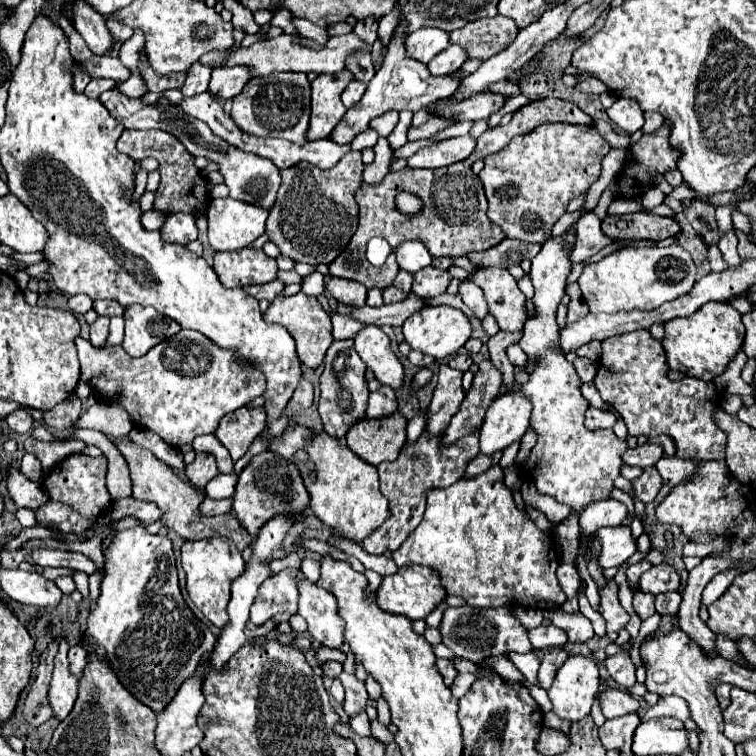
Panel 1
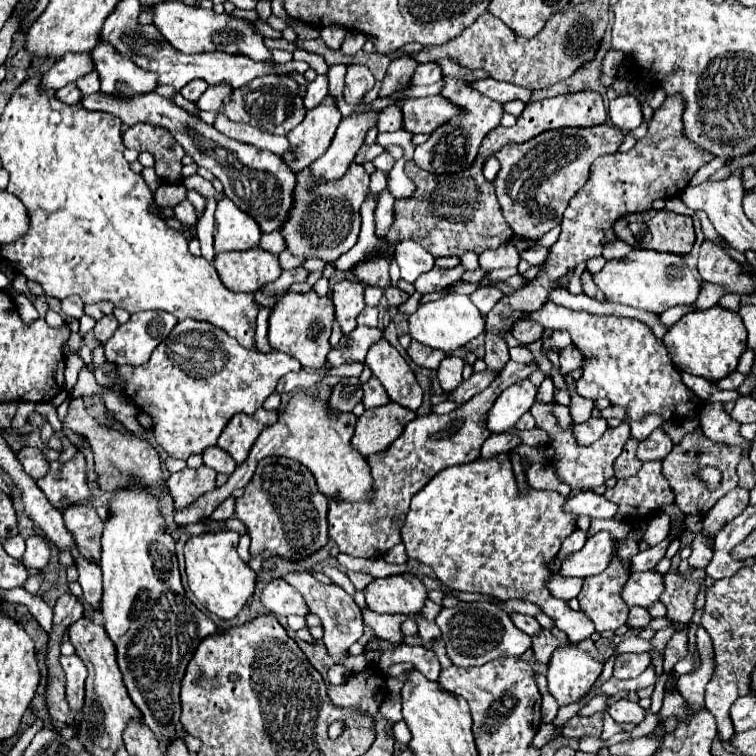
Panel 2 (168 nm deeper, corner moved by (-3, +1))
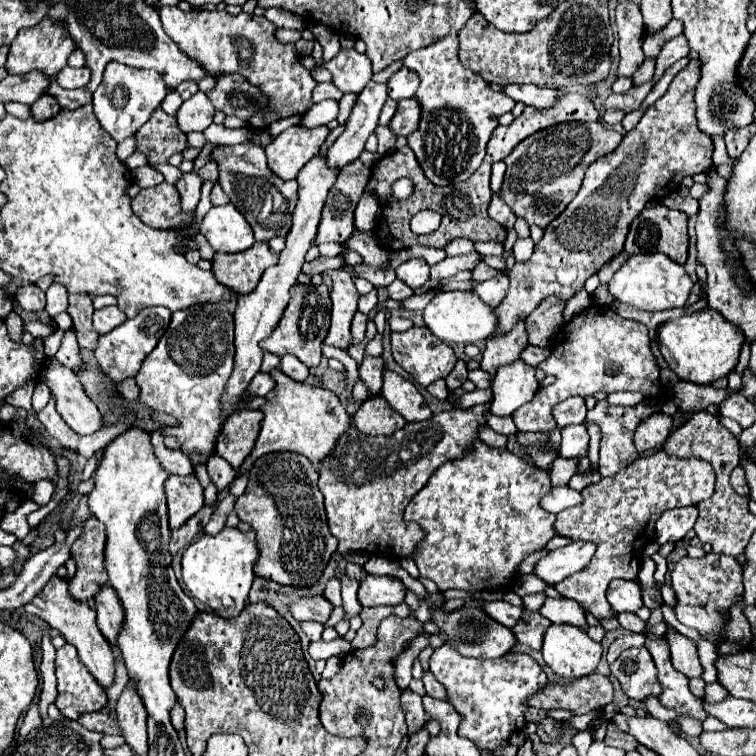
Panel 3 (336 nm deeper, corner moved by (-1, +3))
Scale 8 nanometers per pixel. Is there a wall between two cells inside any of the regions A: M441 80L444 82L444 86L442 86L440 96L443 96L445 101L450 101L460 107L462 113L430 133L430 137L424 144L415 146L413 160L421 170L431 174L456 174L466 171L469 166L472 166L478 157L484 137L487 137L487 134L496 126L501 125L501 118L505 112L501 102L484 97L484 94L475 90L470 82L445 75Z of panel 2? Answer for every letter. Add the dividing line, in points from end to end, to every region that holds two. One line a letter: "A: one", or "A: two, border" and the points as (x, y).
A: one

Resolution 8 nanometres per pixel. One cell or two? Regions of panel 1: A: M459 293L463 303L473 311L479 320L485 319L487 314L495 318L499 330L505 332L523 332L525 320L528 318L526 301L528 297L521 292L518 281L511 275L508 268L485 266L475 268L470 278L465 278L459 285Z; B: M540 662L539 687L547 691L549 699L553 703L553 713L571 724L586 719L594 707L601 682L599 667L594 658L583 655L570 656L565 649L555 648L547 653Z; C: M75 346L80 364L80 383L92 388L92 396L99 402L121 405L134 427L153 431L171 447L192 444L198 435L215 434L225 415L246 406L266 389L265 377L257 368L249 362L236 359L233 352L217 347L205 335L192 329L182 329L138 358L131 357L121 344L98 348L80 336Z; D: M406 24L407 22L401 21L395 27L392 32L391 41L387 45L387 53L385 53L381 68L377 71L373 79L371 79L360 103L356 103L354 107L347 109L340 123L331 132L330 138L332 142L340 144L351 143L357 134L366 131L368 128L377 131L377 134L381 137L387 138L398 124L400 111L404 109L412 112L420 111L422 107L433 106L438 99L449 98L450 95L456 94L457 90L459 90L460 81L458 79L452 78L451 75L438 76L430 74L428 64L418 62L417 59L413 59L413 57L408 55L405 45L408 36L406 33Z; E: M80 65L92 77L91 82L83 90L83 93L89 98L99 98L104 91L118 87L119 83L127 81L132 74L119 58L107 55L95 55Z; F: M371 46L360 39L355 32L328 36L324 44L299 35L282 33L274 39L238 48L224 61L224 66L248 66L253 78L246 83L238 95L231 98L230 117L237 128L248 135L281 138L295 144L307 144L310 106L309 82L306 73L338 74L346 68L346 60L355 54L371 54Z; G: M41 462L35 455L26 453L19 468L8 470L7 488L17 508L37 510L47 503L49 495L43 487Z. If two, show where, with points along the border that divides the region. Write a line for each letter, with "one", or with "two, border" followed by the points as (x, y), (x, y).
A: two, border (470, 277), (482, 291), (489, 313)
B: two, border (569, 655), (556, 670), (553, 675), (552, 684), (546, 690)
C: one
D: two, border (398, 112), (392, 109), (379, 114), (368, 123), (369, 127)
E: two, border (92, 78), (108, 77), (112, 78), (117, 84)
F: two, border (305, 74), (302, 71), (286, 70), (253, 77)
G: two, border (19, 468), (31, 480), (38, 481), (41, 484)

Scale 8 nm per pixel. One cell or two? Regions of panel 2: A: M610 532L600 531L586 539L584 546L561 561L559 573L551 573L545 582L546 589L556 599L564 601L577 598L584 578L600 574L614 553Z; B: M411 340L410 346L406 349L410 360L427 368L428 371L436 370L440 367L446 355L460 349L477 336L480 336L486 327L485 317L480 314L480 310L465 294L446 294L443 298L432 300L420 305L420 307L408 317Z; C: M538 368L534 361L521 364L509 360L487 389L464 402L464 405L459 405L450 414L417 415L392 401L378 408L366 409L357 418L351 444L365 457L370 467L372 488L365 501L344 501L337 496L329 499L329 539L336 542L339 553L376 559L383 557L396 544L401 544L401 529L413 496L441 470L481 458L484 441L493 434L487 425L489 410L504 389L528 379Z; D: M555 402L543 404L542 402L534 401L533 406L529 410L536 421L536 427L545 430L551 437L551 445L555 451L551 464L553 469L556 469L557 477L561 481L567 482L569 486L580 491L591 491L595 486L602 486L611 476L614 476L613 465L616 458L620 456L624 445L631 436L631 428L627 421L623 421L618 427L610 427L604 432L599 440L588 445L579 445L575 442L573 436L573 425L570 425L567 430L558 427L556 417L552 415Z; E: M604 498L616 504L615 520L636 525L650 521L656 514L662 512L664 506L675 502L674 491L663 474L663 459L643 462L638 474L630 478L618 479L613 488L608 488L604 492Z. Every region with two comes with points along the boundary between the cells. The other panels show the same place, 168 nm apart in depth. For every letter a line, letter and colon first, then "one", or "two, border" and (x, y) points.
A: two, border (558, 573), (564, 576), (583, 578)
B: two, border (413, 339), (431, 347), (439, 348), (447, 354)
C: two, border (417, 415), (403, 428), (387, 448), (382, 452), (373, 453), (365, 457)
D: one
E: one

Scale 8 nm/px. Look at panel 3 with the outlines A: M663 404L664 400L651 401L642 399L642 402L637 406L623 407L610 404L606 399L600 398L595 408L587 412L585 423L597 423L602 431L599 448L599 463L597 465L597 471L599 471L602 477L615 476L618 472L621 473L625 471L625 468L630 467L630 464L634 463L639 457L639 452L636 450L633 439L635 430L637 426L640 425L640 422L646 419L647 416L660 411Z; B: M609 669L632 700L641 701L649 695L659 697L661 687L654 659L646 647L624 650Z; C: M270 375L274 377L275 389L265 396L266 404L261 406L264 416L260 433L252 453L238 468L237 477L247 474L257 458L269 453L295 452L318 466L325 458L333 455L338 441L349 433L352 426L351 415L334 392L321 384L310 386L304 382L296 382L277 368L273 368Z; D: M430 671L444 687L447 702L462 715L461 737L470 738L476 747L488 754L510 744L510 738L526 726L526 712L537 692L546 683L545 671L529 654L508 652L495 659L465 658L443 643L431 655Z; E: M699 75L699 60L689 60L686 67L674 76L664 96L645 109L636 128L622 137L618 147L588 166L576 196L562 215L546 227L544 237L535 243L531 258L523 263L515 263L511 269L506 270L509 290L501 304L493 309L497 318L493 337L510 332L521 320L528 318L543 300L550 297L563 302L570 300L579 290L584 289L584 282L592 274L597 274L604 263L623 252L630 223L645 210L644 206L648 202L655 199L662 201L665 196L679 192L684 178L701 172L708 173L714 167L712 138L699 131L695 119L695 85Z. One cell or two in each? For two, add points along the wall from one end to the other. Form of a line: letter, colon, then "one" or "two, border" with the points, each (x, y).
A: one
B: one
C: one
D: one
E: one

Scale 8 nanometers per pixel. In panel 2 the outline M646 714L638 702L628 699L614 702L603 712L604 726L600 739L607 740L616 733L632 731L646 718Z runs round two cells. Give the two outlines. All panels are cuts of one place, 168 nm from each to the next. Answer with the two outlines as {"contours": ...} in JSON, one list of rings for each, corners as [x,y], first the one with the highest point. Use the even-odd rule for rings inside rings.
{"contours":[[[[622,699],[607,707],[608,714],[612,716],[618,724],[634,724],[638,726],[644,718],[646,718],[646,711],[642,709],[638,702],[631,702],[628,699]]],[[[605,708],[604,712],[604,726],[603,726],[603,731],[600,735],[600,739],[602,740],[607,740],[610,737],[614,736],[616,733],[619,732],[629,732],[632,731],[636,726],[634,724],[618,724],[610,714],[608,714],[607,708]]]]}

